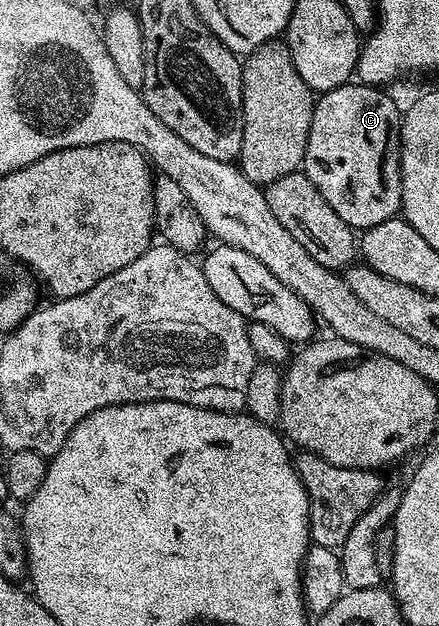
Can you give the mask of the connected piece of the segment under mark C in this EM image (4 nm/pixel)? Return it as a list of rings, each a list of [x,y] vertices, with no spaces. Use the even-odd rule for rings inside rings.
[[[349,81],[342,84],[338,89],[323,92],[323,94],[315,100],[316,108],[312,114],[310,137],[306,145],[302,170],[311,183],[318,189],[318,193],[322,193],[322,197],[326,197],[330,209],[334,209],[334,213],[338,213],[338,217],[342,217],[342,221],[346,221],[349,227],[353,229],[367,229],[374,225],[382,225],[382,221],[395,219],[401,214],[402,173],[400,172],[400,120],[402,118],[402,111],[401,108],[396,108],[395,101],[384,91],[387,90],[381,89],[376,85],[369,85],[359,81]]]

